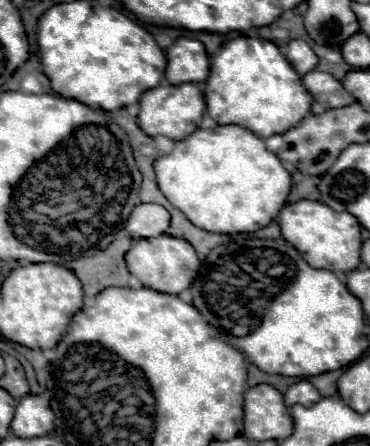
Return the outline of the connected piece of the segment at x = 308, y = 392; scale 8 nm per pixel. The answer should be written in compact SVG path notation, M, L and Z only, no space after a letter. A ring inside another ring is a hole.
M298 381L298 383L288 387L288 391L284 393L284 401L286 401L288 407L296 405L296 403L308 407L308 405L320 401L320 393L310 381Z

